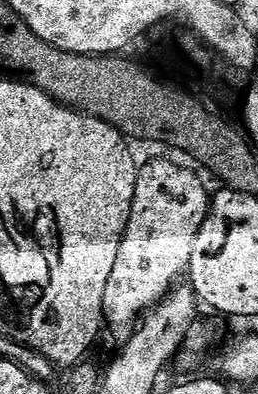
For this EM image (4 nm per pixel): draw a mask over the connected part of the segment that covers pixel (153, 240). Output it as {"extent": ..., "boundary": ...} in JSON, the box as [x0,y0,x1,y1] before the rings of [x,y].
{"extent":[103,161,209,330],"boundary":[[[151,161],[144,169],[142,166],[138,170],[127,230],[117,251],[117,263],[113,263],[113,271],[109,271],[109,283],[105,283],[103,315],[108,326],[130,330],[151,306],[162,301],[175,288],[190,267],[193,243],[201,231],[208,204],[209,192],[207,193],[206,187],[203,186],[202,179],[171,161]]]}

